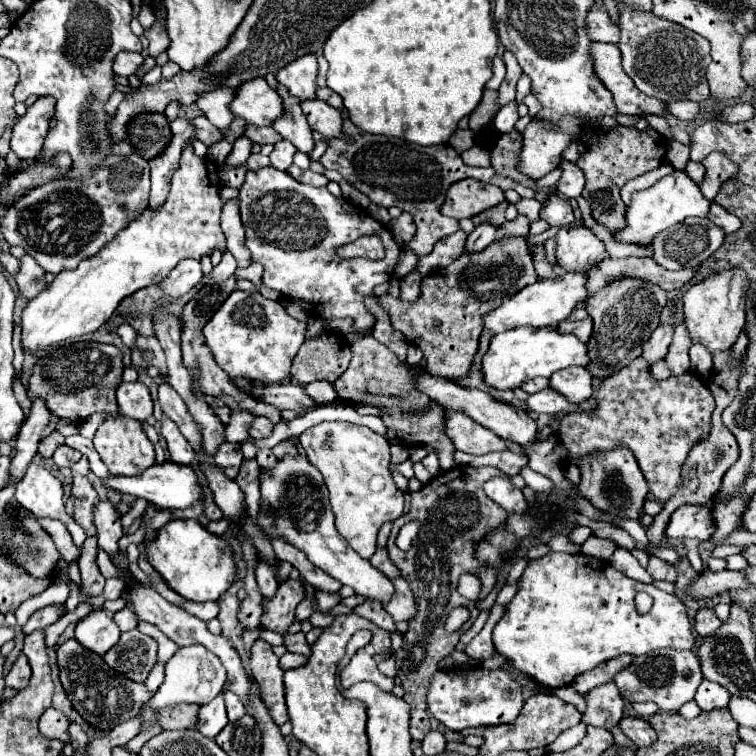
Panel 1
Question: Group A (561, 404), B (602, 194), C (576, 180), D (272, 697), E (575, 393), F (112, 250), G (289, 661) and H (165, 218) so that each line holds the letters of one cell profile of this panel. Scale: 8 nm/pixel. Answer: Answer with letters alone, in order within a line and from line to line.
A
B
C
D
E
F H
G

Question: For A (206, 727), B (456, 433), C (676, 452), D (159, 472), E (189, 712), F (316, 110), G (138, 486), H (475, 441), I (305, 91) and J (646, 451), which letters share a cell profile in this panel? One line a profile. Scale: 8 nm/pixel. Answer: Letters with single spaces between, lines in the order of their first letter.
A
B H
C J
D G
E
F
I

